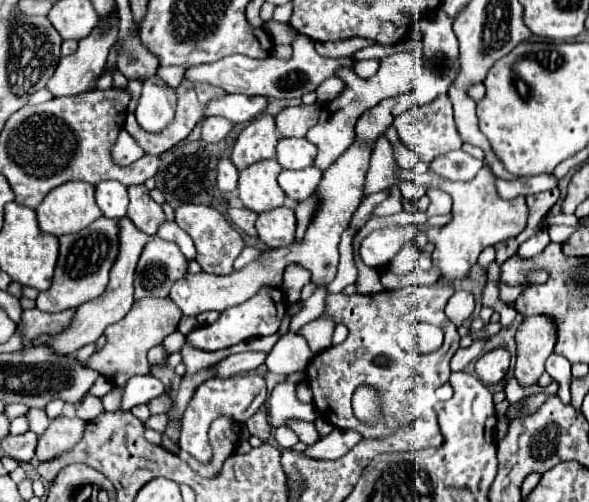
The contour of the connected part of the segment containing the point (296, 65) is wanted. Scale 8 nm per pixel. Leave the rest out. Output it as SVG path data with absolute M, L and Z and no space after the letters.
M289 23L287 25L296 32L296 39L292 46L290 59L250 59L244 55L230 55L210 65L198 65L188 69L186 79L190 81L206 81L210 85L222 87L226 93L244 93L244 95L262 95L262 97L278 97L278 99L296 99L304 93L312 93L320 87L322 81L332 77L342 67L354 67L352 57L340 57L340 59L326 59L318 55L315 50L315 42L300 35Z

